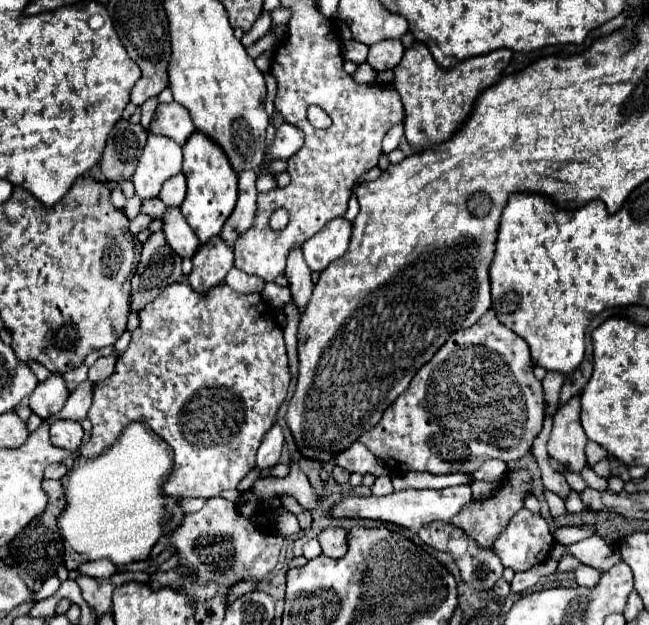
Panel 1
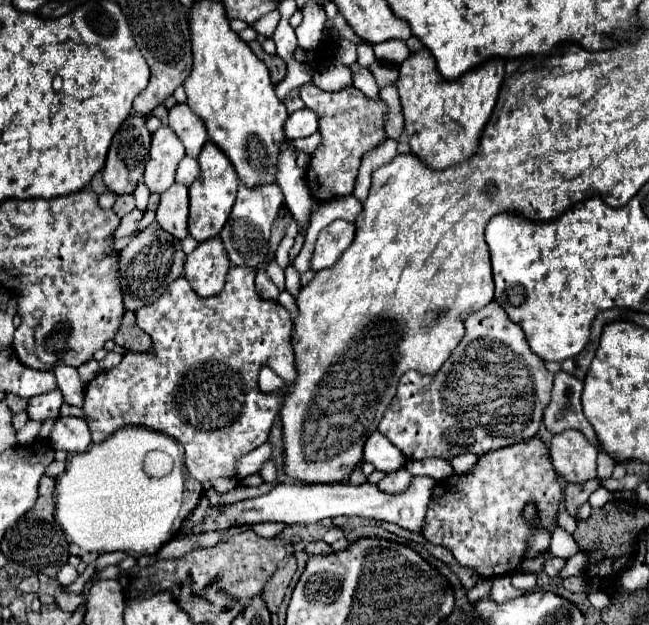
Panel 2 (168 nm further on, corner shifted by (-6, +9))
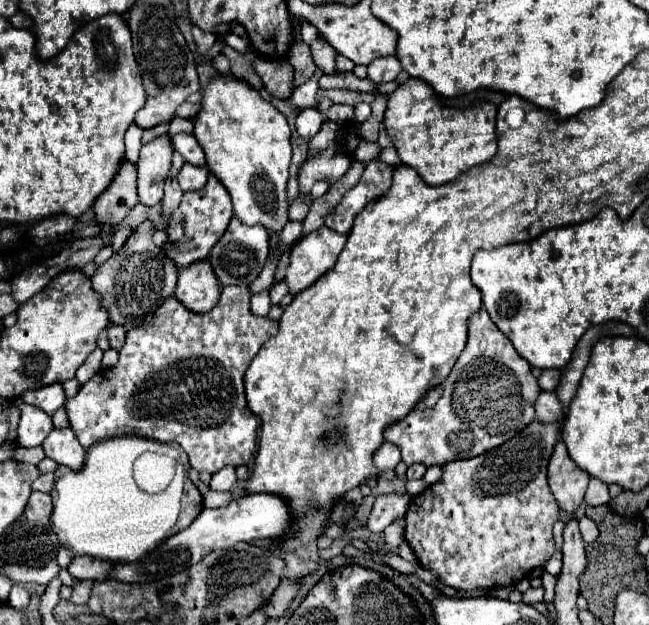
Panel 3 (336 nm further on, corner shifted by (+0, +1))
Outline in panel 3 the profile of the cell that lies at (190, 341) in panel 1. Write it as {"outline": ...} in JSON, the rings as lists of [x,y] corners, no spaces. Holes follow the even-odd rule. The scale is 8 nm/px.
{"outline":[[[229,285],[229,289],[221,289],[221,299],[211,311],[193,313],[185,309],[181,301],[169,297],[169,301],[157,309],[151,325],[129,329],[117,365],[97,371],[79,393],[65,403],[71,429],[79,443],[91,447],[101,439],[135,433],[161,443],[179,443],[197,473],[207,471],[213,475],[225,465],[247,465],[257,447],[261,419],[247,407],[243,375],[261,345],[279,331],[279,321],[273,321],[269,315],[255,315],[249,299],[249,285]]]}

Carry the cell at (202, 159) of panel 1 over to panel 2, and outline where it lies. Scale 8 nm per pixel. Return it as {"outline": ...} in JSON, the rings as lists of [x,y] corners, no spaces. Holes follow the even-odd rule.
{"outline":[[[207,143],[207,149],[199,155],[201,175],[193,181],[189,187],[189,219],[187,219],[187,231],[197,241],[203,243],[211,237],[217,237],[231,213],[231,207],[237,197],[239,177],[235,177],[235,169],[231,169],[231,163],[215,149],[215,145]]]}

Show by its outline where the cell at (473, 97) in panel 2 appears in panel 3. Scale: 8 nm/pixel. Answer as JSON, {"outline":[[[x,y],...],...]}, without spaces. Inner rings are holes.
{"outline":[[[411,77],[389,95],[383,123],[401,163],[413,167],[425,183],[441,185],[495,155],[496,115],[497,107],[491,101],[475,101],[467,109],[443,107],[425,81]]]}

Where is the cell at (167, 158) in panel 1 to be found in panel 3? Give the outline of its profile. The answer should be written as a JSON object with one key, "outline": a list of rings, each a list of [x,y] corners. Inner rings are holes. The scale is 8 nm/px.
{"outline":[[[165,133],[141,147],[137,161],[137,191],[143,205],[157,205],[173,161],[171,137]]]}

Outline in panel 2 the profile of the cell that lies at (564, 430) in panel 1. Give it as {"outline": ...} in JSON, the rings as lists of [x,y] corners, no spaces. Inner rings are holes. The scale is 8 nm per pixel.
{"outline":[[[577,429],[553,435],[549,451],[557,475],[567,483],[585,483],[595,479],[597,449]]]}

